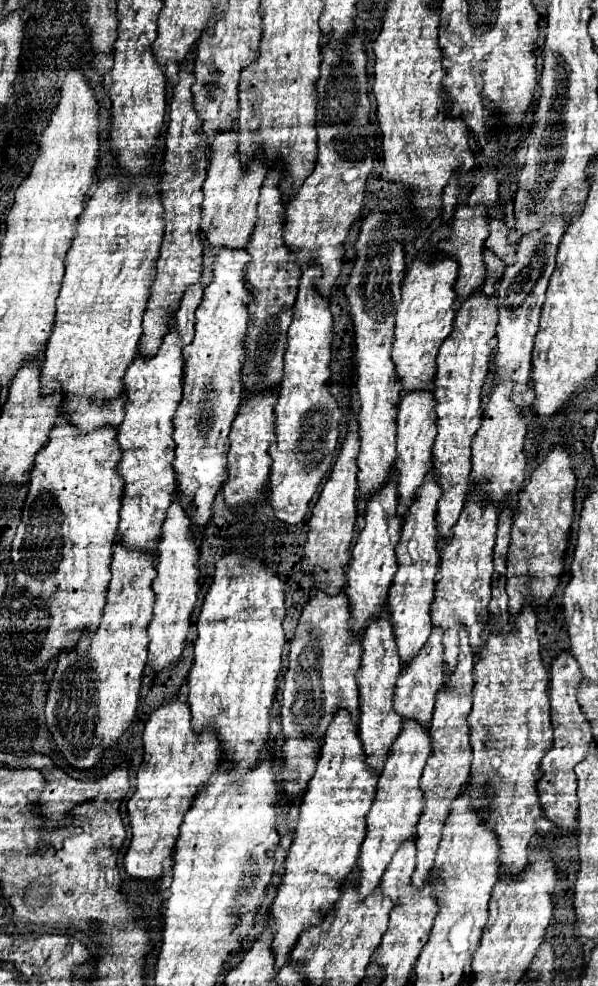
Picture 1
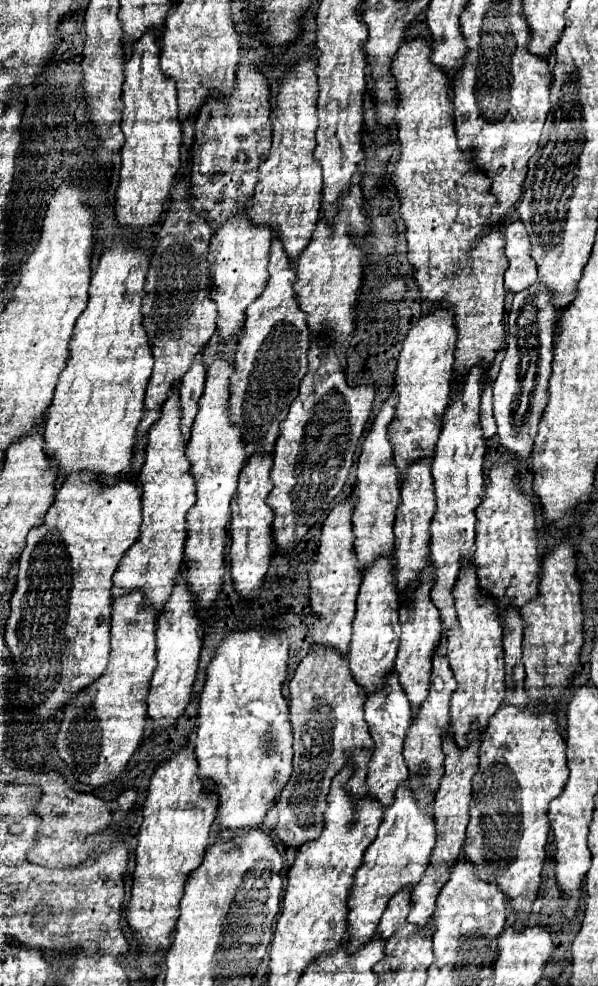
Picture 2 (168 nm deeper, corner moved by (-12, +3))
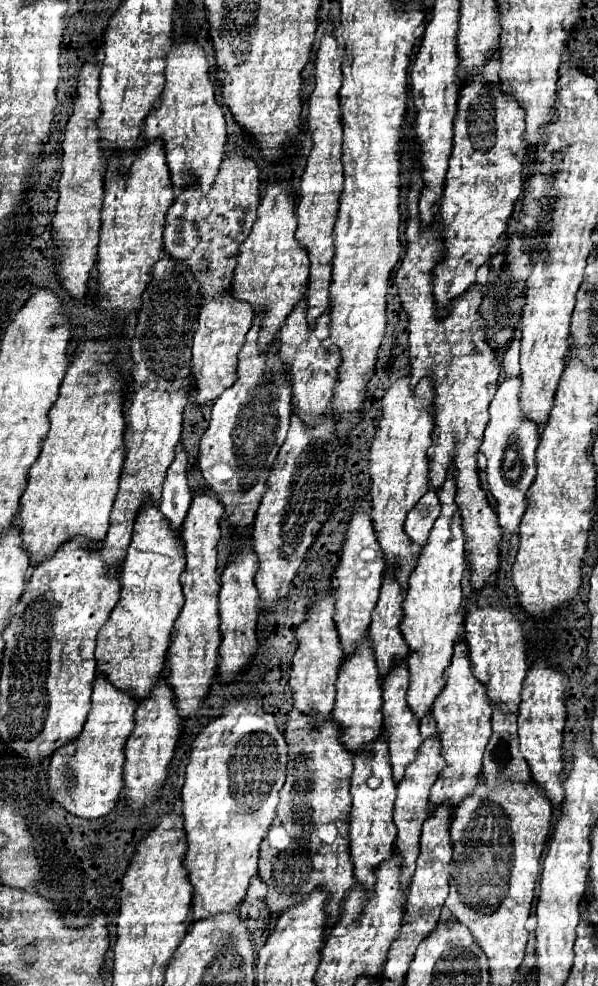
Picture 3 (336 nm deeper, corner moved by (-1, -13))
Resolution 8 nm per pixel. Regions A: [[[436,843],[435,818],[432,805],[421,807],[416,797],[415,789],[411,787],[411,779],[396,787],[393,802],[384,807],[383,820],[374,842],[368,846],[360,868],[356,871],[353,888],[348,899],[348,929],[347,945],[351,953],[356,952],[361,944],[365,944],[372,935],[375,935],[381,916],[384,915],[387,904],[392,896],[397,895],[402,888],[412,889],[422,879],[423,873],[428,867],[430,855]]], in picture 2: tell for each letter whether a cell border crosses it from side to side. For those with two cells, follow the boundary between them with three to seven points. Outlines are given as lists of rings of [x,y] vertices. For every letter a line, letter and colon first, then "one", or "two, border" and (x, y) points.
A: one

